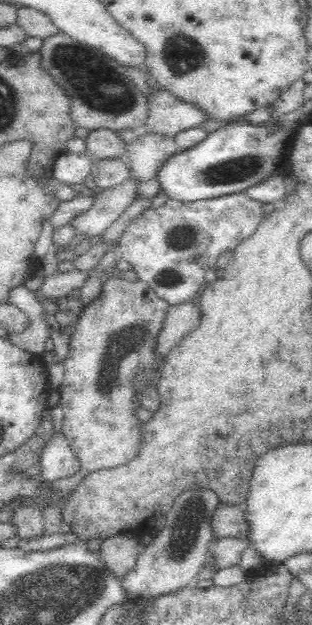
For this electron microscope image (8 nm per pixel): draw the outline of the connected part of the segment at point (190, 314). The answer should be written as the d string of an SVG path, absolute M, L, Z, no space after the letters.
M198 295L170 305L163 325L164 331L161 331L162 335L157 339L157 353L167 355L181 341L181 337L185 337L201 323L202 317L203 306L199 304Z

